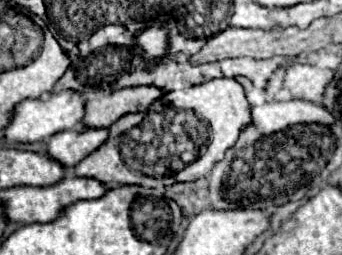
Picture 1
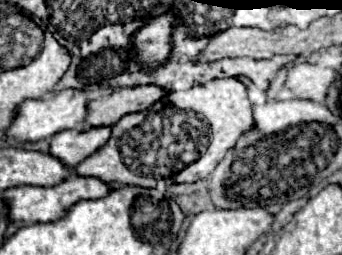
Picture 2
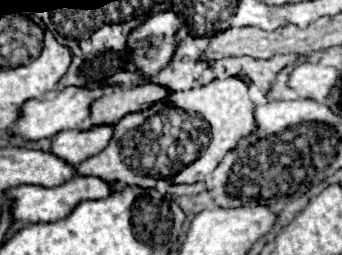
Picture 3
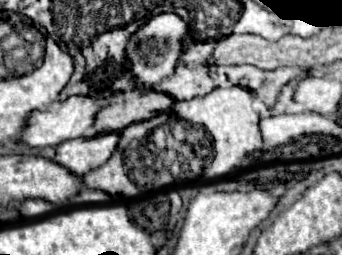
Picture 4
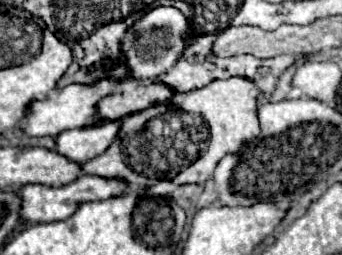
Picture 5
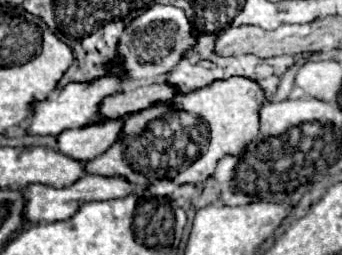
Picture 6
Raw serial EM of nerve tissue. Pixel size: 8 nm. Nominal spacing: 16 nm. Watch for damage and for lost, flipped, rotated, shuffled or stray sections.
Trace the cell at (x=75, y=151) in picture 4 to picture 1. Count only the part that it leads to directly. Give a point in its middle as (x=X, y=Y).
(x=67, y=149)

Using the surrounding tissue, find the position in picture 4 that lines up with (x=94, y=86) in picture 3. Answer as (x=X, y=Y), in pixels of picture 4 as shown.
(x=96, y=96)

